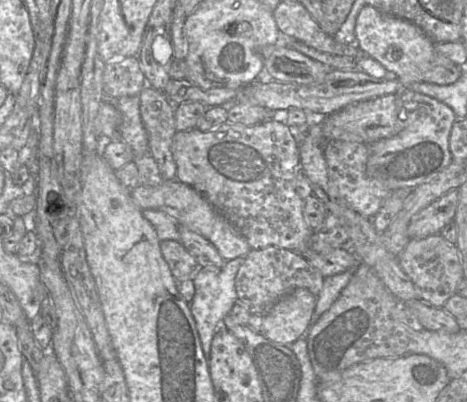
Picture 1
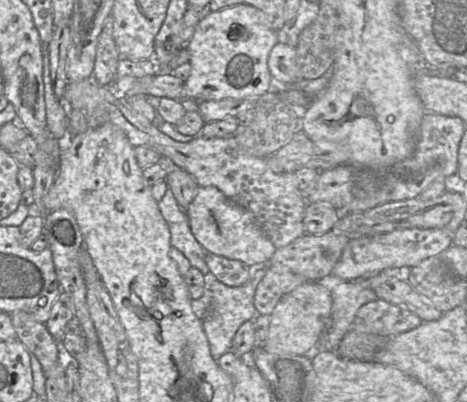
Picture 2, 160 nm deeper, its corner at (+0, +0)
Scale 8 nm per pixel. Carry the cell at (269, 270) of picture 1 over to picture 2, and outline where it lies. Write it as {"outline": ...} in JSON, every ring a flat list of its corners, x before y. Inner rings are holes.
{"outline":[[283,266,266,267,265,275,254,294,254,306,259,315,271,315,279,300,298,286,308,282]]}

